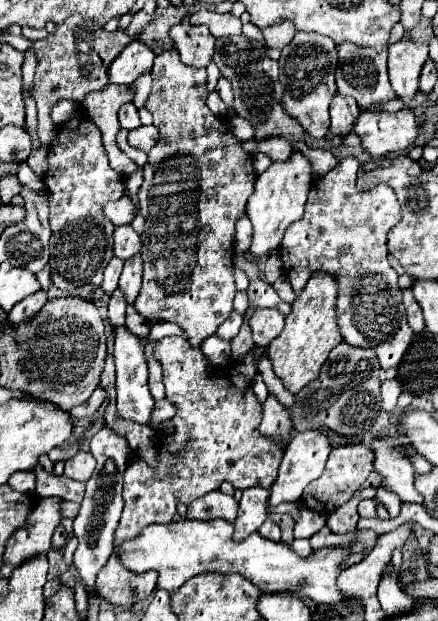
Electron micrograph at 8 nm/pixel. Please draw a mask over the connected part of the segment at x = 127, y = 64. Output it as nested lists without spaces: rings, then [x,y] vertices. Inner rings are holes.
[[[143,41],[127,45],[109,67],[109,83],[121,85],[133,83],[139,75],[149,73],[153,69],[153,59],[155,59],[153,49],[147,47]]]

